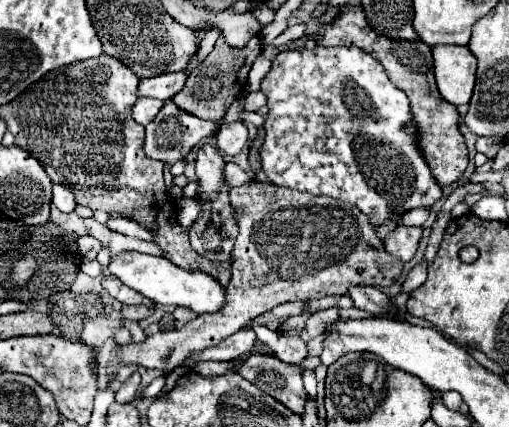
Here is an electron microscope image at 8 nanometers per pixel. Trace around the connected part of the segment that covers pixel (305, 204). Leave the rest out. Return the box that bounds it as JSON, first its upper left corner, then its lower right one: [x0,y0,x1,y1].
[117,182,403,372]

